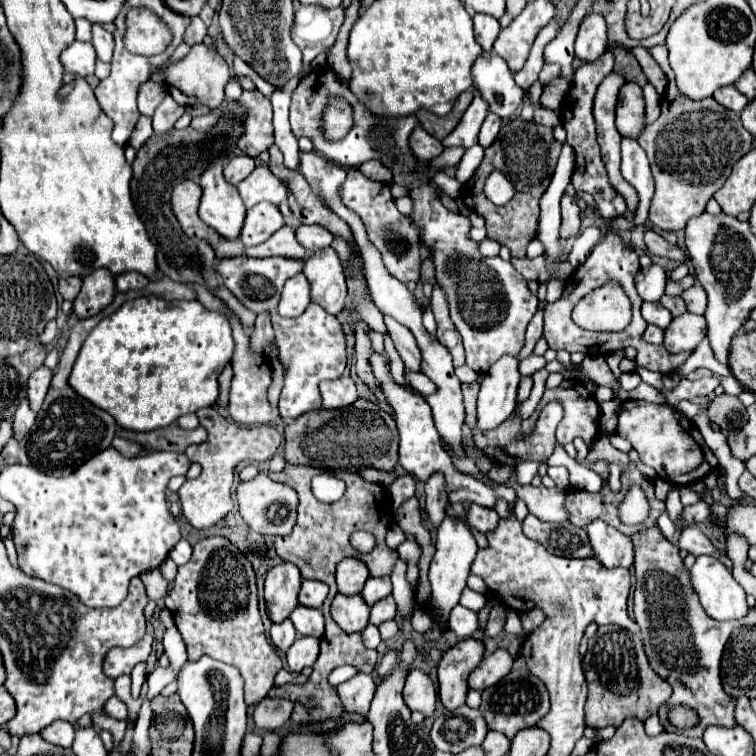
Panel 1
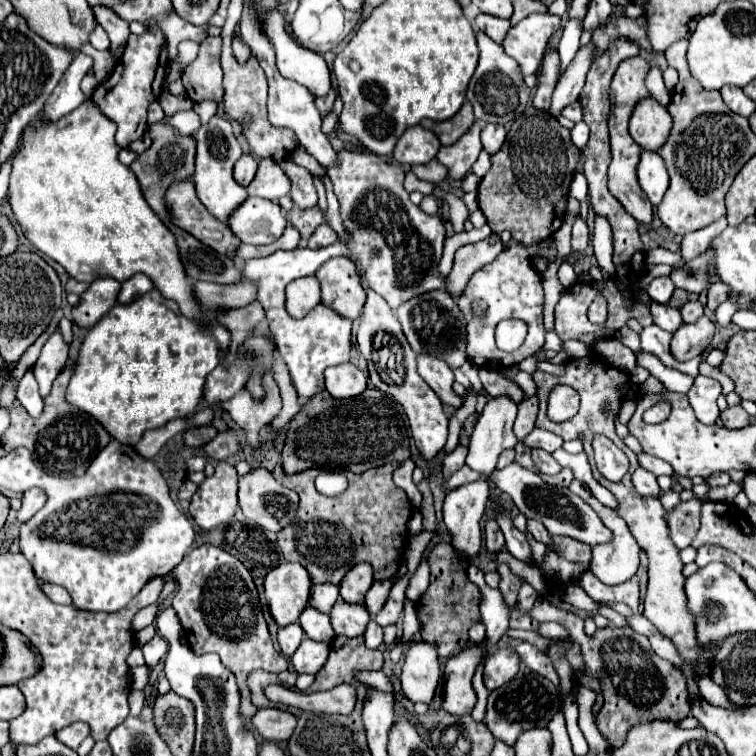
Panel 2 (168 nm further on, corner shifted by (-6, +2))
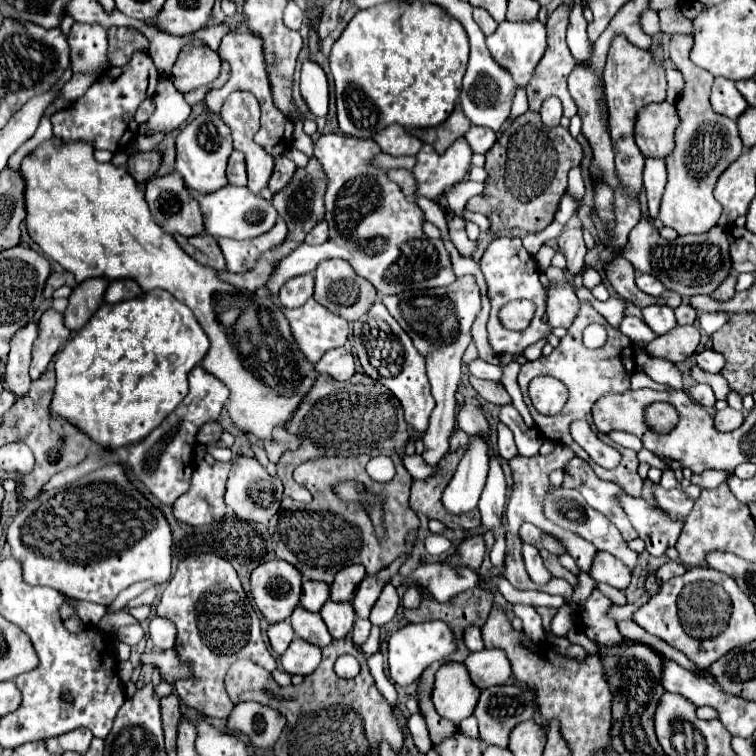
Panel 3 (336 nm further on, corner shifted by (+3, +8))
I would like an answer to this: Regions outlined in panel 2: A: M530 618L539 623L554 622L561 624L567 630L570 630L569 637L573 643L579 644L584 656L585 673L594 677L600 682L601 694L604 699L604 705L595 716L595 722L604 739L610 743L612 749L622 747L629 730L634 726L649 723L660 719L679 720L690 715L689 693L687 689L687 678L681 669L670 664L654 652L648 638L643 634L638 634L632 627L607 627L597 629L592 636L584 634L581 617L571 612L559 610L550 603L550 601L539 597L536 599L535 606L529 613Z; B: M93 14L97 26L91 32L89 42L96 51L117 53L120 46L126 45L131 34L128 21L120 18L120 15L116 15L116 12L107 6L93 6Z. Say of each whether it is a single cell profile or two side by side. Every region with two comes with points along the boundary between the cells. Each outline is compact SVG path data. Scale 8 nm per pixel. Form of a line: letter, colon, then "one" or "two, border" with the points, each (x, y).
A: one
B: two, border (97, 25), (107, 34), (110, 42), (109, 50)

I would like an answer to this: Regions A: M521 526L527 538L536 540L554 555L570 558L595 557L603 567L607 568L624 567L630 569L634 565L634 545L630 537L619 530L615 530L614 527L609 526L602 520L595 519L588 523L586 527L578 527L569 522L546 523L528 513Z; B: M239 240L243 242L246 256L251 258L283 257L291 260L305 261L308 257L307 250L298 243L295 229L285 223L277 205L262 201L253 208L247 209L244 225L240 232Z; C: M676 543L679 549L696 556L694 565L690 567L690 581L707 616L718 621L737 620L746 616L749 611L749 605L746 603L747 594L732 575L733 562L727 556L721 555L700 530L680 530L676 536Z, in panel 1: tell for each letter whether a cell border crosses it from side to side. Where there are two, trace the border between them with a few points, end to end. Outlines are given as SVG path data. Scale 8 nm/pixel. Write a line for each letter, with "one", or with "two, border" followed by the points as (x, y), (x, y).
A: two, border (585, 527), (589, 542), (593, 556)
B: two, border (286, 224), (274, 231), (264, 241), (245, 248)
C: two, border (696, 557), (701, 554), (709, 554), (717, 557), (730, 569)

